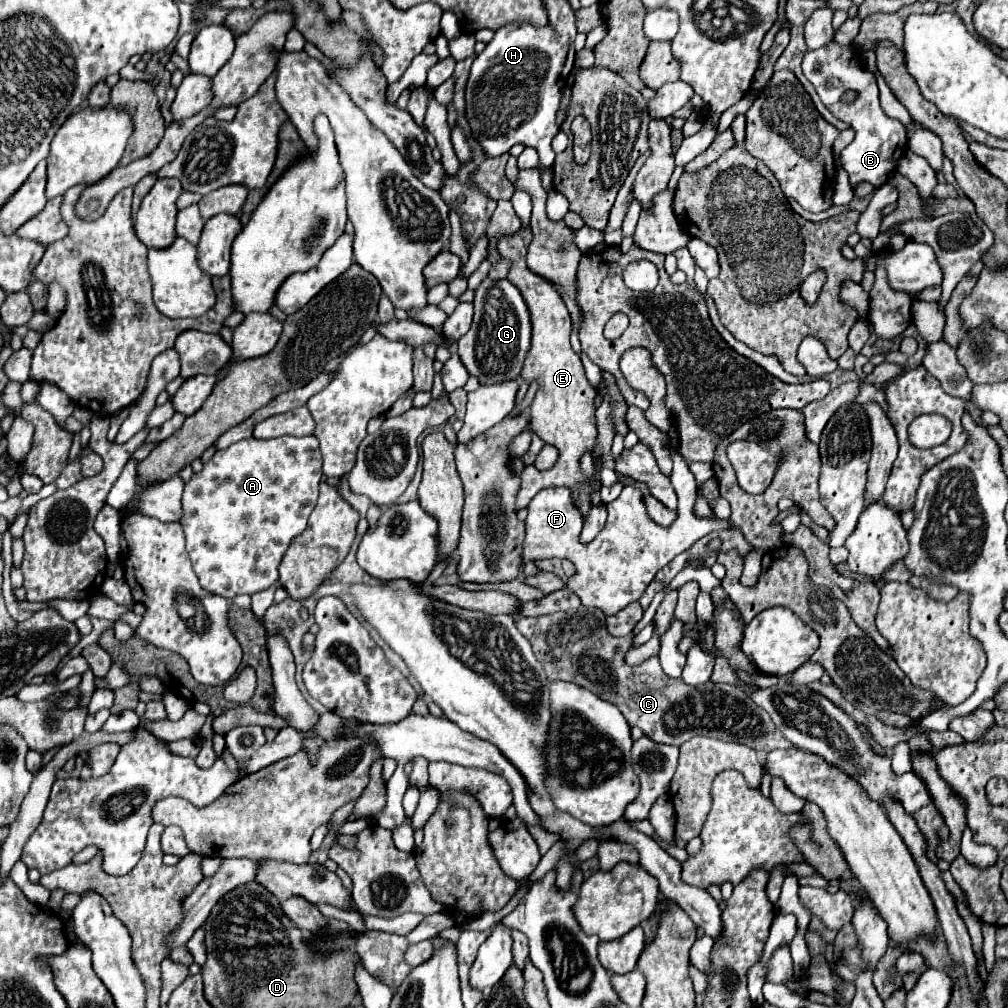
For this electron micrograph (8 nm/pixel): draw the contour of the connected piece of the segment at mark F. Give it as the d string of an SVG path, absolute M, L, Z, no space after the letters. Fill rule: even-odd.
M670 447L670 455L674 461L672 483L678 495L678 517L670 527L662 527L648 517L642 493L638 489L624 487L620 497L610 503L610 517L604 529L594 541L584 545L580 543L580 529L584 525L584 517L580 509L576 509L572 491L564 487L548 487L538 491L538 495L528 505L522 567L528 561L538 559L570 559L576 567L576 573L570 577L570 589L580 597L582 605L598 607L604 613L614 615L626 605L638 601L648 583L654 579L654 575L676 555L690 549L698 539L714 531L732 531L734 525L728 519L698 517L694 513L696 479L674 447Z

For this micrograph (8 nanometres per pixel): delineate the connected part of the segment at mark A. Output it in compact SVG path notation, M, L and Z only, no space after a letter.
M256 437L242 439L214 453L200 473L194 473L184 487L182 497L182 529L186 535L186 551L200 579L200 585L214 595L234 599L238 595L254 595L278 581L280 561L290 541L306 529L306 521L318 499L322 479L320 441L316 437L276 437L260 441Z

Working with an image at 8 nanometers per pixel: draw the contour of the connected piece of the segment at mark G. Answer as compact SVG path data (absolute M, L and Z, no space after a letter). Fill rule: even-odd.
M484 279L476 289L474 321L470 331L458 341L458 355L470 375L476 375L482 385L518 379L524 357L530 349L530 315L520 291L508 281Z

